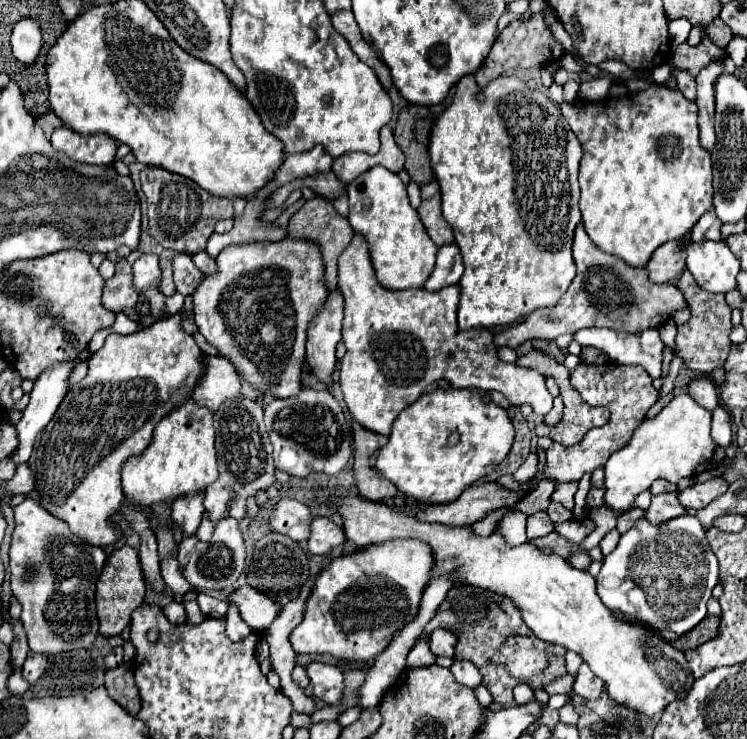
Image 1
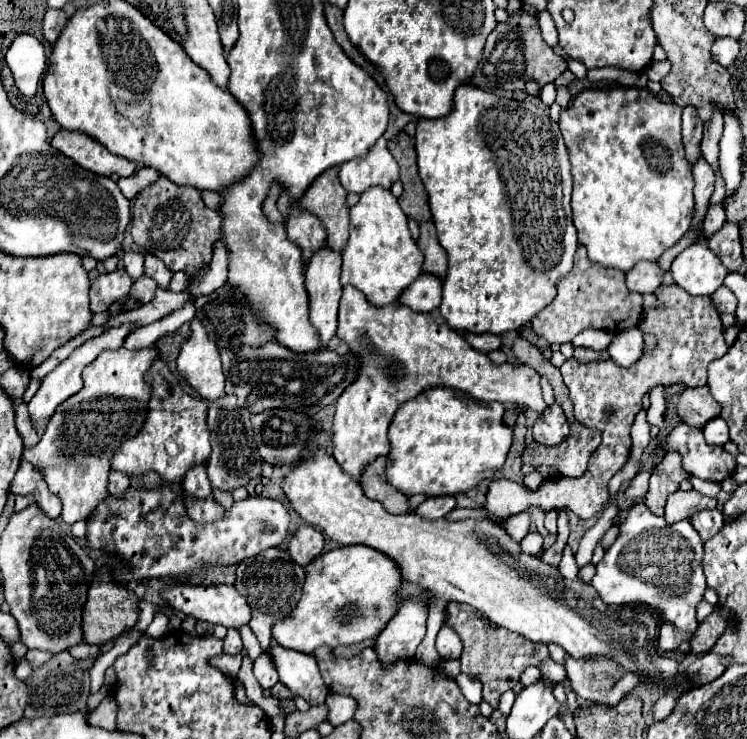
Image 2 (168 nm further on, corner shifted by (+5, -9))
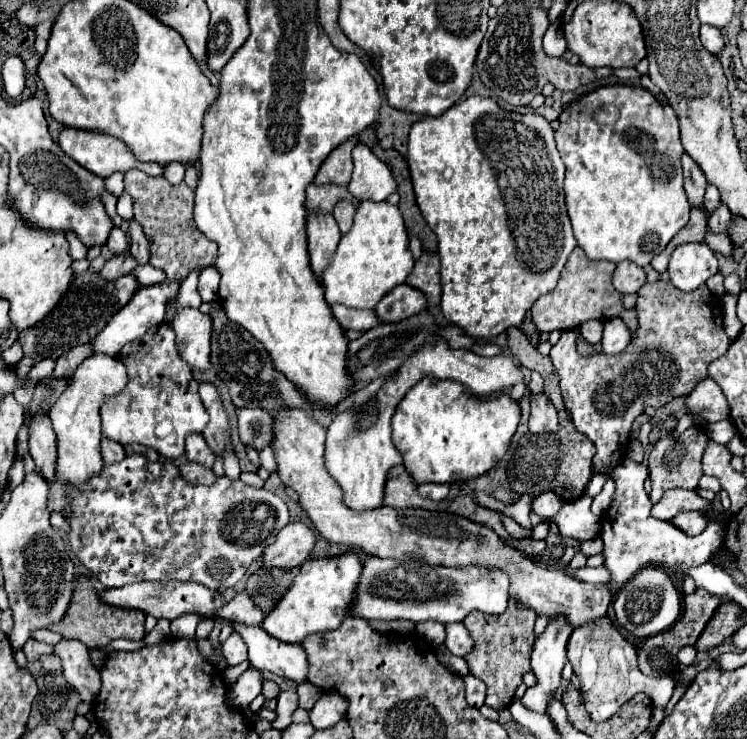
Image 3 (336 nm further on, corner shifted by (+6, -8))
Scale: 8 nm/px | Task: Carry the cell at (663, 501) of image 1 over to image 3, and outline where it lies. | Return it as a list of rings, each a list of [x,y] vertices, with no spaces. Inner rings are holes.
[[[689,427],[687,431],[683,431],[679,437],[675,437],[673,433],[667,433],[665,437],[661,437],[653,449],[651,449],[651,455],[647,459],[647,465],[649,465],[649,479],[651,479],[651,485],[653,485],[653,491],[651,491],[651,501],[657,503],[663,493],[667,489],[673,489],[673,487],[685,487],[685,485],[695,485],[697,489],[697,483],[703,475],[703,469],[701,469],[701,457],[703,457],[703,451],[709,443],[709,435],[699,429],[699,427]]]

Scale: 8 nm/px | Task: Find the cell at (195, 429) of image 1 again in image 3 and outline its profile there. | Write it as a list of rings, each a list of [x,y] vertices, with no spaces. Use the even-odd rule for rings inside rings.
[[[165,323],[147,329],[141,339],[123,345],[117,359],[127,367],[129,381],[121,393],[103,401],[103,433],[123,445],[141,443],[171,461],[179,459],[185,453],[187,433],[203,433],[207,411],[199,399],[199,383],[193,379],[191,367],[177,353],[173,329]]]

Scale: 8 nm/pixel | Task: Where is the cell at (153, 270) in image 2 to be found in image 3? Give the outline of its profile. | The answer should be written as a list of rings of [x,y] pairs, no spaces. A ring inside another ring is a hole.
[[[129,221],[129,243],[131,243],[131,255],[137,259],[137,263],[147,263],[147,255],[149,255],[149,241],[143,235],[143,229],[137,221]]]

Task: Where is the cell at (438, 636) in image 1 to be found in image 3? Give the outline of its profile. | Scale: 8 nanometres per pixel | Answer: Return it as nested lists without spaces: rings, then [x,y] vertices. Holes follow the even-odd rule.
[[[451,623],[447,625],[447,639],[445,639],[445,647],[459,657],[465,657],[467,653],[471,653],[473,649],[473,639],[467,631],[467,627],[463,623]]]

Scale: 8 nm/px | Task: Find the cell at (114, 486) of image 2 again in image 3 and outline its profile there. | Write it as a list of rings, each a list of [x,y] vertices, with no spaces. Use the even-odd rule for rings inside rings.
[[[101,437],[101,457],[105,463],[111,463],[111,461],[121,461],[121,457],[125,455],[125,449],[121,443],[115,443],[111,441],[109,437]]]

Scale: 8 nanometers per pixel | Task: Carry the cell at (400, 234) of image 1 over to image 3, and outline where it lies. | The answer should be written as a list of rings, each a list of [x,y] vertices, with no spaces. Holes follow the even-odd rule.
[[[363,201],[357,207],[351,231],[341,235],[337,251],[323,271],[325,299],[331,305],[341,303],[355,309],[373,309],[387,291],[405,283],[413,265],[409,235],[399,209],[387,201]]]

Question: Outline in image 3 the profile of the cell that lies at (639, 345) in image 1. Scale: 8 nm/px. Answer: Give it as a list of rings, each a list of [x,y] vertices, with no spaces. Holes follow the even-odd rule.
[[[611,317],[603,323],[603,337],[601,337],[603,353],[619,355],[629,345],[629,339],[631,331],[619,317]]]

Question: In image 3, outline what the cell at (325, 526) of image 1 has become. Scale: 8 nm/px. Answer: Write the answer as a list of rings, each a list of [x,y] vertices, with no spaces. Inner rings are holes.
[[[289,523],[279,537],[275,539],[273,545],[267,545],[261,557],[261,567],[273,569],[295,569],[303,565],[313,551],[315,545],[315,535],[305,523]]]

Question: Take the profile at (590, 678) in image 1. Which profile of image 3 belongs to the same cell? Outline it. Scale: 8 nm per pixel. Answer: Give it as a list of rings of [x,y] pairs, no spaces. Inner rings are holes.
[[[605,615],[593,623],[585,623],[577,627],[567,645],[567,657],[573,665],[575,675],[581,681],[581,695],[585,701],[585,709],[593,721],[609,719],[625,701],[629,701],[635,693],[647,693],[655,707],[663,709],[673,693],[671,677],[647,677],[637,667],[637,651],[635,645],[619,631],[617,625]]]

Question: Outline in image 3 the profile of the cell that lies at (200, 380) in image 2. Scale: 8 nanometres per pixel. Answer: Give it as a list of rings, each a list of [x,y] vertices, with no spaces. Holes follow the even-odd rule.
[[[193,307],[177,309],[171,321],[177,335],[177,351],[193,369],[209,369],[211,317]]]

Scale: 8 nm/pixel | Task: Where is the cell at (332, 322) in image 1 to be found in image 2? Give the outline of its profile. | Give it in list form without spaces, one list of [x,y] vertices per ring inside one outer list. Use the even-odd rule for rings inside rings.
[[[328,246],[320,248],[320,254],[314,254],[312,262],[306,270],[306,292],[310,302],[310,324],[318,330],[320,346],[326,348],[328,342],[336,336],[338,328],[338,304],[342,296],[342,284],[340,284],[340,254],[332,252]]]

